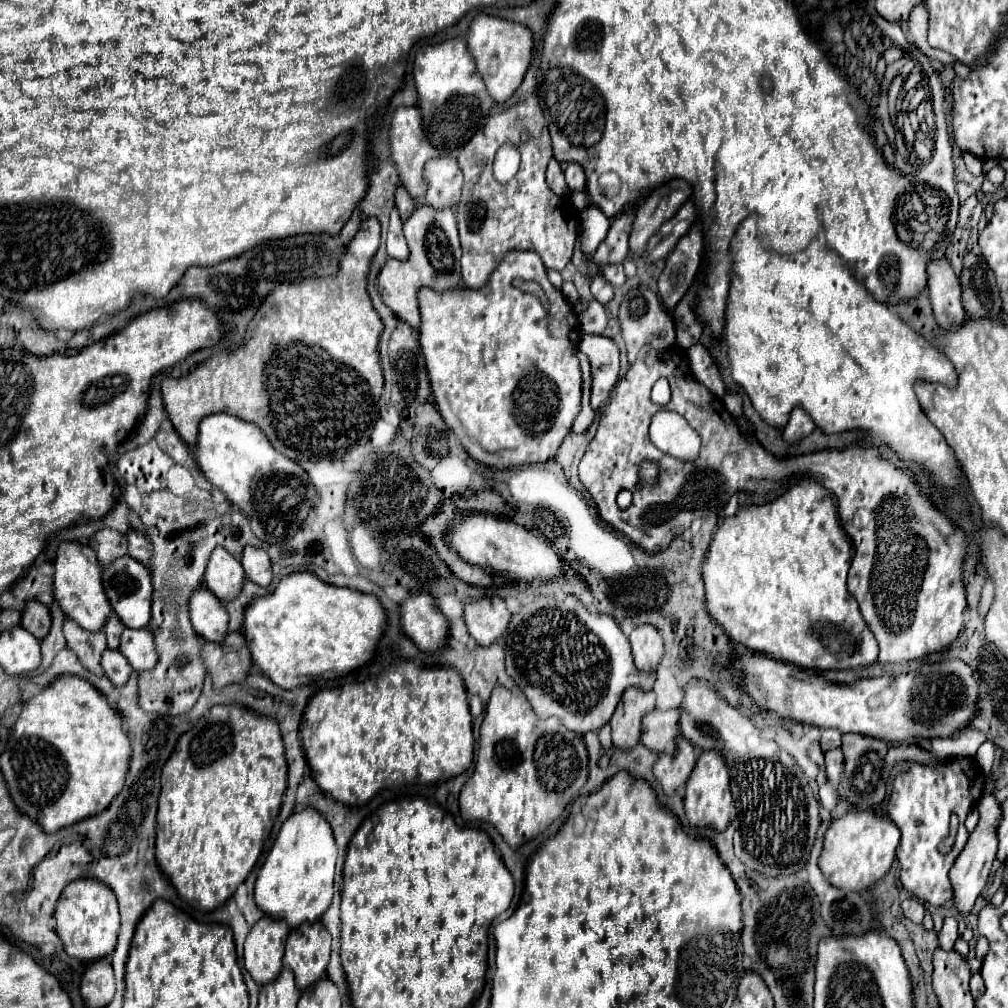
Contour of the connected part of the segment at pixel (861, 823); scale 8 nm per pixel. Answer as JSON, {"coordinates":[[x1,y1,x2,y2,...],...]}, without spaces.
{"coordinates":[[849,811,847,815,835,819,825,833,825,853,821,853,821,871,825,873,827,881,835,887,843,887,847,891,867,889,891,869,897,845,899,845,899,829,887,815,877,815,875,811]]}

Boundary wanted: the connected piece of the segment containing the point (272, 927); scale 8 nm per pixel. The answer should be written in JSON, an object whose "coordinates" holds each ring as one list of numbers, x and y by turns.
{"coordinates":[[265,915,259,919,245,939,245,969,263,985,281,973,281,959,289,927,281,919]]}

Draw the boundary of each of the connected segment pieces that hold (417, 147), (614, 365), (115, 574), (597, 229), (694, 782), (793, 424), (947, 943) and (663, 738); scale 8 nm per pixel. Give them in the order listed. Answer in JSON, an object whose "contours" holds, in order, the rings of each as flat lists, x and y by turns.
{"contours":[[[399,107,393,117,391,117,391,127,389,127,389,149,391,149,391,161,399,173,401,185,405,185,405,189,409,191,409,195,413,199,423,197,425,195,425,183,423,183,423,165,427,159,439,157,441,151,437,151,435,147,429,145,429,141,425,139,423,131,421,131,421,111,417,111,417,107]],[[581,335,579,349,589,357,591,363,591,407,597,411,609,397,609,391,617,383,619,375,619,347,603,335]],[[129,555,115,559,111,565,103,567,103,589,111,603,111,609,117,613,119,621,125,627,131,627,131,629,147,627,151,619,151,591,153,589,151,589,151,575,145,565,141,565]],[[587,207,581,213,581,245,585,253,593,253,605,239,611,227,611,219,601,213,601,209]],[[703,751,691,771,691,777,687,779,687,791,685,791,685,813,691,825,705,827,713,825,717,831,723,831,730,822,730,814,733,808,733,797,729,789,729,767,721,753,717,751]],[[795,407,791,411,791,417,783,429,783,439,793,443,793,441,801,441,803,437,807,437,811,431,815,429,815,423,811,421,811,417,801,409,801,407]],[[945,917,943,929,939,931,939,945,945,951,951,951,957,937,959,937,959,933,957,933,957,919,955,917]],[[655,709,643,717,641,743,657,753,673,753,675,737,679,735,679,711,677,709]]]}

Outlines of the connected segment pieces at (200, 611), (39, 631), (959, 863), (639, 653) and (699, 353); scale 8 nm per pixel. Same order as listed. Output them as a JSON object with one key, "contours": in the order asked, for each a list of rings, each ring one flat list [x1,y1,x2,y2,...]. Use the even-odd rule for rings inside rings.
{"contours":[[[203,585,189,597,189,619,197,635,221,643,227,633,227,611,221,601]],[[29,601,21,613,21,627,33,633,37,639,43,639,49,633,51,617,49,609,39,601]],[[983,795,977,803,977,811,979,811,979,823,977,827,969,833,969,839,967,839,967,845,965,849,961,851,961,855,957,857,955,865,951,867,951,881,953,881,953,887,955,887,955,909,963,915,967,915,977,899,977,895,983,891,985,887,985,881,987,881,987,875,989,875,989,869,995,861,995,853,997,853,997,827,999,827,999,821,1001,821,1001,803,995,799,995,795]],[[639,625,629,635,631,653,637,669,651,671,659,665,663,657,663,639,653,625]],[[697,343,687,349,687,357,691,363,693,379,697,379,697,383,705,385,715,397,723,399,723,395,725,395,723,385,713,385,713,359,711,359,709,351,701,343]]]}

